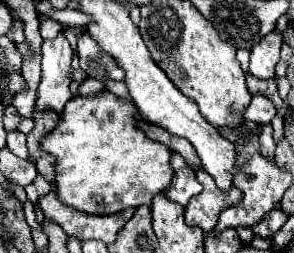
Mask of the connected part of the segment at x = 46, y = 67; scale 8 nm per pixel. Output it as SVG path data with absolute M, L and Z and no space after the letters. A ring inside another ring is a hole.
M59 32L55 40L45 40L41 52L43 52L43 74L41 84L37 88L35 108L53 110L61 114L65 104L73 98L69 90L73 52L63 32Z

